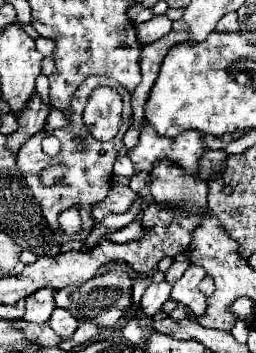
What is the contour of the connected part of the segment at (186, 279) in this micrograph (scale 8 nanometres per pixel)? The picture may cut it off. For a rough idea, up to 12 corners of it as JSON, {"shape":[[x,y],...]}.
{"shape":[[189,265],[173,285],[171,299],[199,315],[205,309],[205,295],[199,281],[205,269]]}

